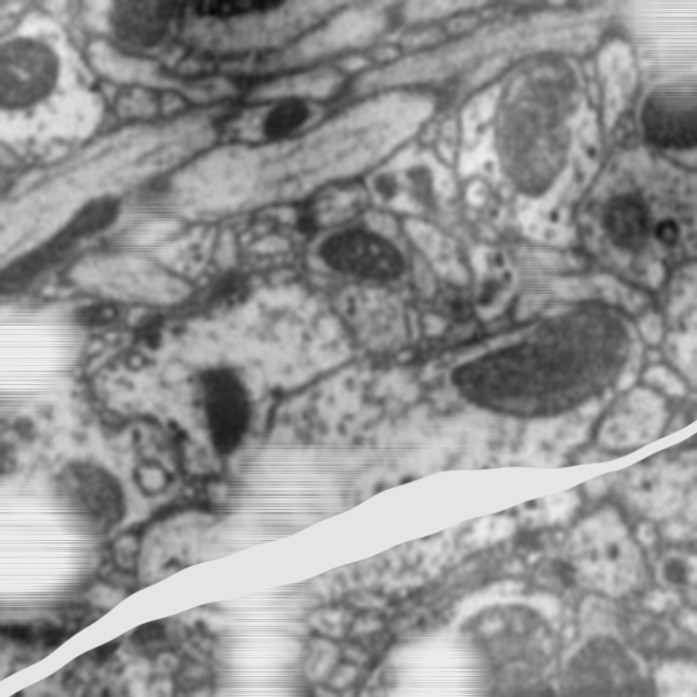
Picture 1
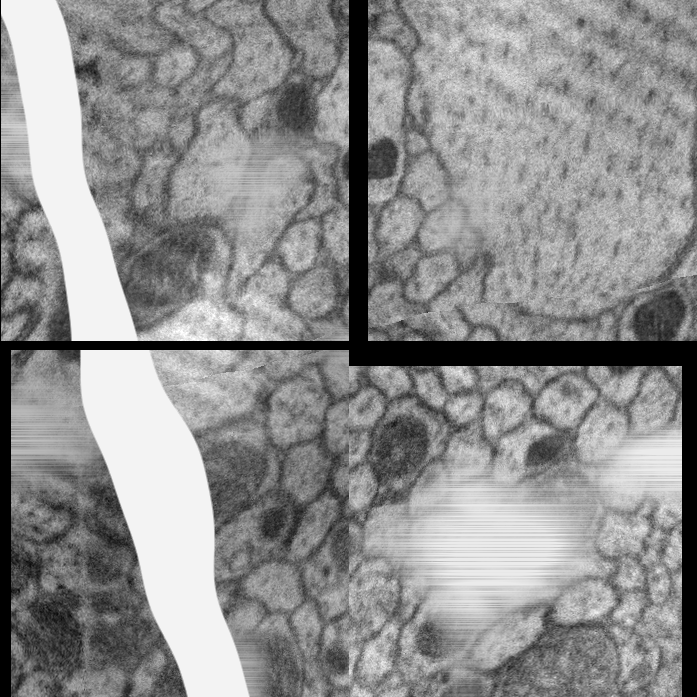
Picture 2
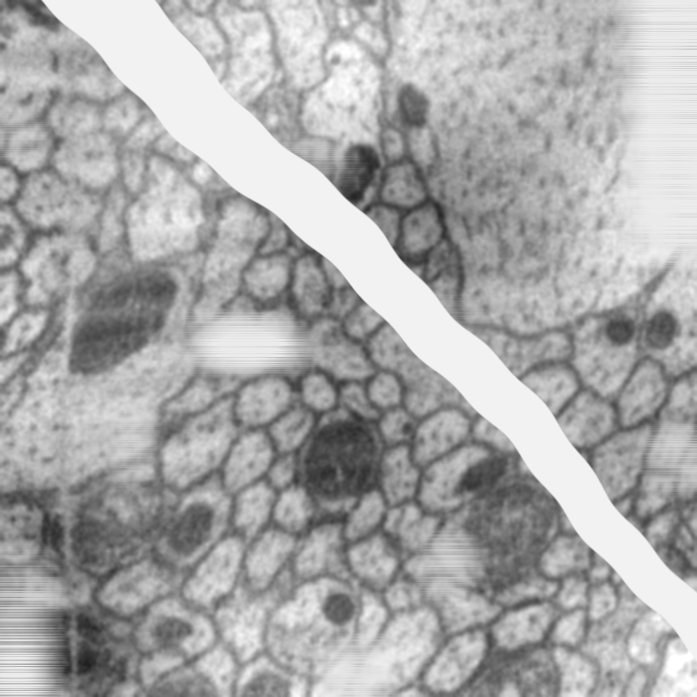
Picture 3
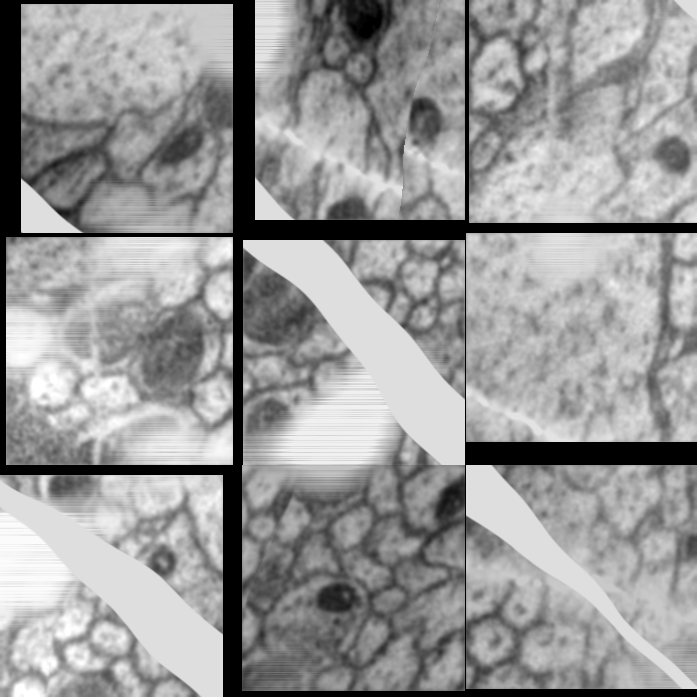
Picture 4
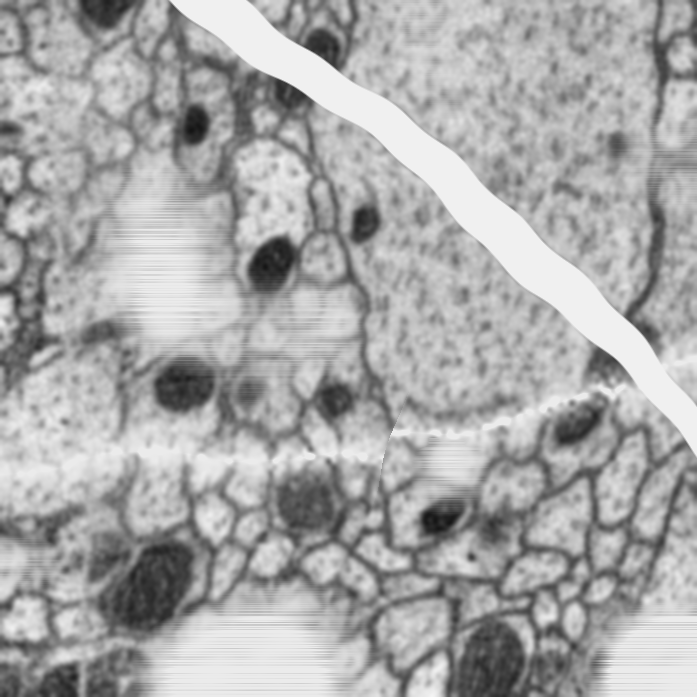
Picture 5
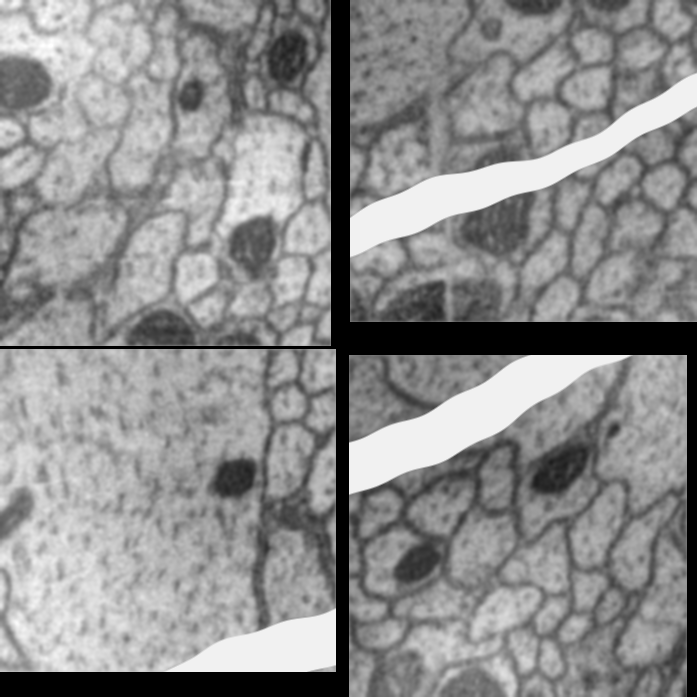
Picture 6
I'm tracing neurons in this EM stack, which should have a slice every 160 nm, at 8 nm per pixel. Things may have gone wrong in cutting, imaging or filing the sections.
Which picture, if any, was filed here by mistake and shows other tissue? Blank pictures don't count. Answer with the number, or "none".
1

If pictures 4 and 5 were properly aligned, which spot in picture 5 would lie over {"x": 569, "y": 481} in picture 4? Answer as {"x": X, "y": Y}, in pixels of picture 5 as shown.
{"x": 68, "y": 63}

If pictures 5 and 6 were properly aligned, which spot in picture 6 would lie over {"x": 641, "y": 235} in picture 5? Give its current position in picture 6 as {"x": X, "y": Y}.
{"x": 257, "y": 564}

